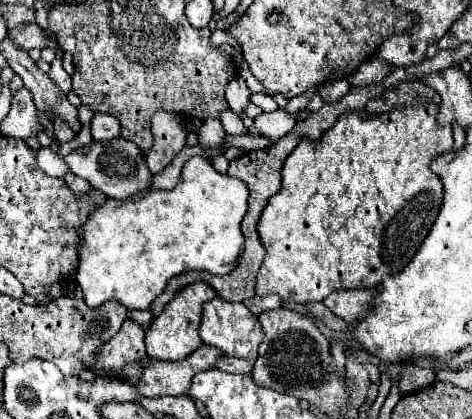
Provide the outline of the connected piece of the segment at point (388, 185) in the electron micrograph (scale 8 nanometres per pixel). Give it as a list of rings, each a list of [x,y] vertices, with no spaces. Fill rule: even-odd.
[[[420,102],[420,106],[404,106],[402,110],[394,110],[390,114],[366,114],[366,112],[350,112],[344,114],[324,136],[320,142],[306,142],[302,140],[292,154],[286,158],[282,166],[282,188],[278,194],[274,194],[268,204],[262,210],[262,216],[258,220],[258,236],[262,240],[262,246],[266,248],[266,256],[262,260],[260,272],[258,272],[258,282],[256,282],[256,294],[266,296],[266,294],[278,294],[284,302],[320,302],[326,296],[330,296],[336,290],[360,290],[360,288],[372,288],[380,284],[382,276],[386,274],[396,274],[400,272],[416,254],[420,248],[422,240],[426,238],[430,224],[438,216],[440,204],[442,204],[442,182],[438,182],[436,174],[430,170],[430,162],[440,156],[442,152],[450,150],[454,146],[452,138],[452,126],[440,128],[436,122],[438,106],[430,102]]]

